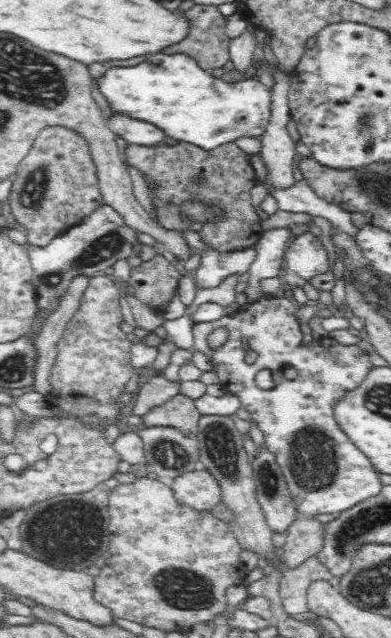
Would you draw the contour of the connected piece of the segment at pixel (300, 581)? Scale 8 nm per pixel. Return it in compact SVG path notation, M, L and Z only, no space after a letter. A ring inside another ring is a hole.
M315 556L306 560L301 566L284 570L279 584L280 603L284 612L288 615L308 614L311 611L307 601L309 584L328 581L330 578L331 574Z

